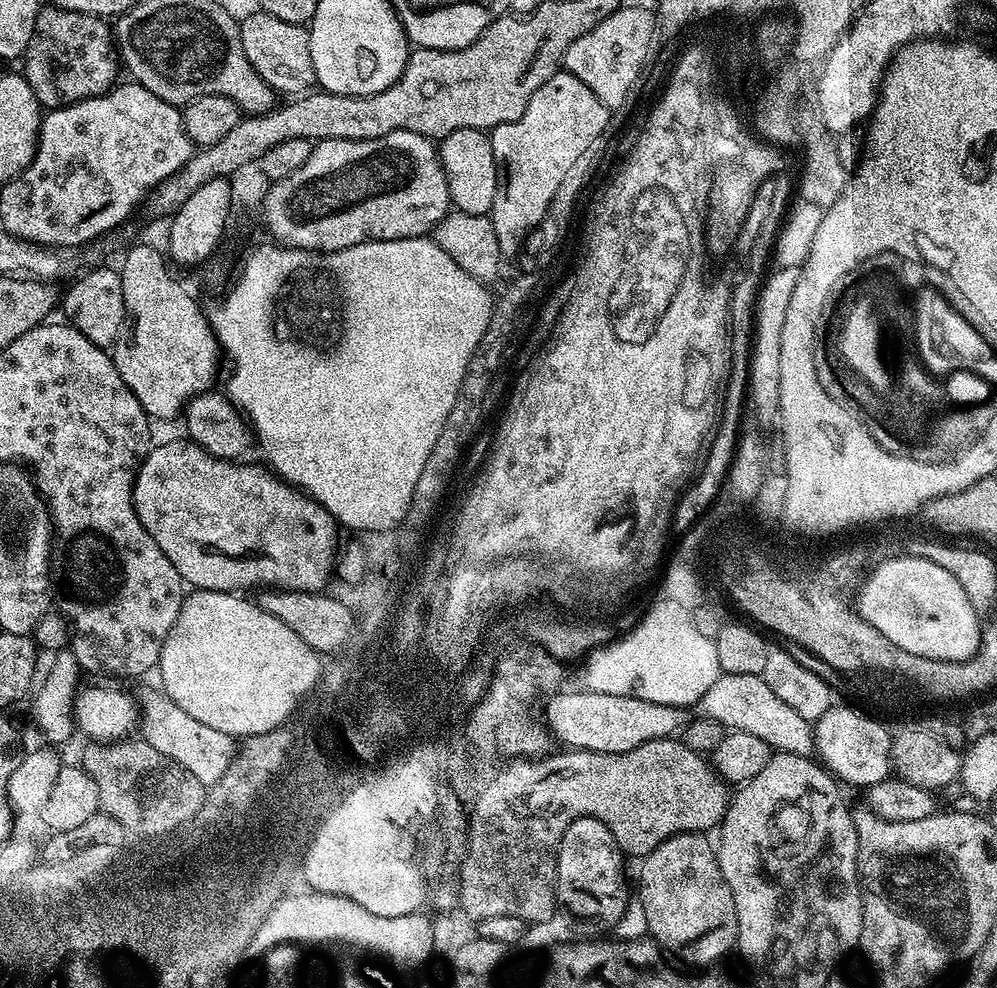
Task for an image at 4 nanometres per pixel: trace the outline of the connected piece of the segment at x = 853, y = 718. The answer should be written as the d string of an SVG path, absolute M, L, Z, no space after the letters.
M834 706L814 721L812 733L816 743L815 755L819 763L827 768L837 781L845 785L853 784L859 790L867 790L878 782L889 779L893 771L892 741L893 733L888 733L887 723L881 722L871 714L865 714L855 707Z

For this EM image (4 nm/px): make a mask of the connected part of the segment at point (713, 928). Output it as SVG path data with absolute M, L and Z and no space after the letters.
M679 832L677 836L666 838L650 853L643 857L640 868L640 896L638 902L646 910L648 936L659 944L665 953L677 956L688 964L716 966L731 948L738 944L738 914L734 910L734 894L722 878L722 870L716 861L717 849L708 841L707 835L699 832Z

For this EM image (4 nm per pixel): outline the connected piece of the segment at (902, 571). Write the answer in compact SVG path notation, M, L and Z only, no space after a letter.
M898 556L892 560L882 561L868 573L859 587L854 608L866 623L874 626L874 630L878 630L878 634L884 634L894 642L895 646L910 654L940 659L942 662L961 663L963 660L970 659L979 650L981 617L966 598L966 590L962 590L962 582L958 582L958 578L950 574L950 570L942 570L942 566L926 558Z

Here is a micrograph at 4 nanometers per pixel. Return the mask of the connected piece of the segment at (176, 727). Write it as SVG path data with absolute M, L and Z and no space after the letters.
M170 702L166 706L163 708L158 704L149 710L145 720L143 717L143 739L147 740L154 750L158 750L158 754L166 754L175 764L200 780L201 784L216 784L231 764L234 753L233 737L222 734L222 730L213 730L210 726L203 725L196 718L190 718L190 714L186 714L186 710L182 710L177 704Z

